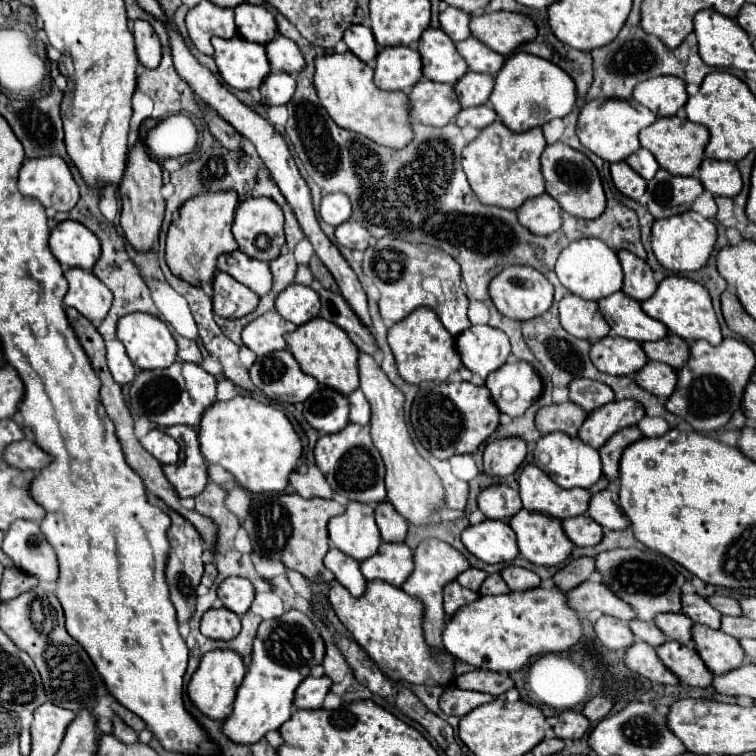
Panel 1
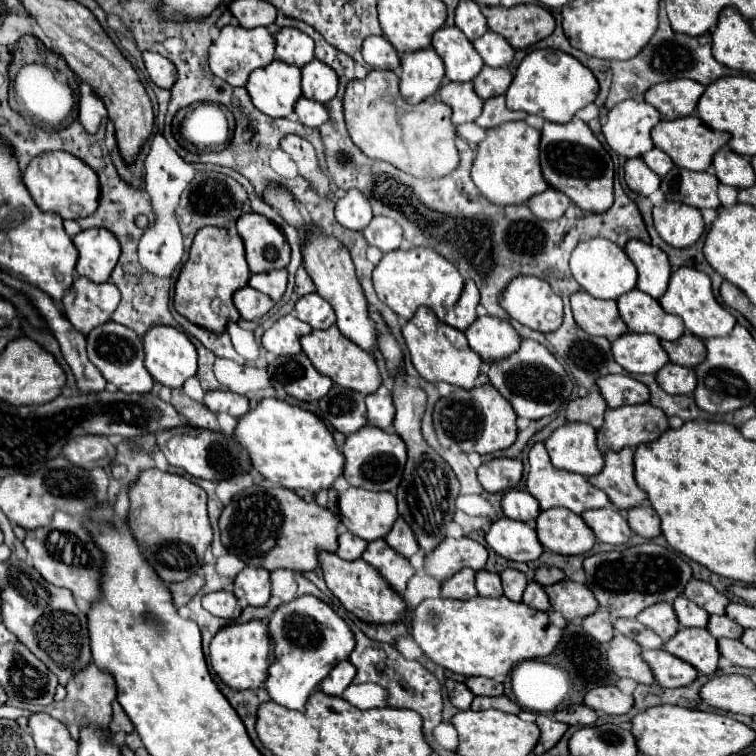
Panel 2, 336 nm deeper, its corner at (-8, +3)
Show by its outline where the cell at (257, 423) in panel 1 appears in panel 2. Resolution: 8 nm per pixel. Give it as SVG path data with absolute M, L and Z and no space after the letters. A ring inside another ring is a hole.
M278 399L258 401L254 405L254 409L238 421L234 437L240 439L240 443L244 443L244 447L250 453L252 465L260 475L264 475L268 481L280 483L282 487L292 489L292 491L306 489L308 493L316 495L320 489L330 489L334 479L338 479L344 469L344 455L336 447L336 441L334 441L330 429L326 427L326 423L322 419L318 419L314 413L310 413L302 407L290 405L286 401L278 401Z

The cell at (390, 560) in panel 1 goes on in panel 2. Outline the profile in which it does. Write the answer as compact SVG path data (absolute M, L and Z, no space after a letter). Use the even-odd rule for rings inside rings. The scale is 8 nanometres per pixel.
M384 539L370 541L366 551L362 553L362 559L370 563L398 595L406 591L406 583L414 575L414 567L408 559L396 555L396 551L392 551L388 543L384 543Z

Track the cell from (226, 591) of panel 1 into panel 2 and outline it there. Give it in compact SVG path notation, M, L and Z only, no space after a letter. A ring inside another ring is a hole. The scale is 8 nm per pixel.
M244 567L236 575L234 595L242 605L266 605L270 599L270 571L262 567Z

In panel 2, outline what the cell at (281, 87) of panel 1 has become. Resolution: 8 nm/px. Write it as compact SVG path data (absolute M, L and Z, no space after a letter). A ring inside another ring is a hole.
M300 99L300 103L296 103L296 115L300 119L302 125L318 129L324 123L328 123L328 109L322 103L312 103L310 99Z

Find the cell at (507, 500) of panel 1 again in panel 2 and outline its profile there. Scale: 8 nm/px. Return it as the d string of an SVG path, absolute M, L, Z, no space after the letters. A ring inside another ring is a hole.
M516 489L504 493L502 509L504 509L506 517L516 519L516 521L524 521L524 523L528 523L530 519L536 521L536 517L540 515L538 501L530 493L516 491Z

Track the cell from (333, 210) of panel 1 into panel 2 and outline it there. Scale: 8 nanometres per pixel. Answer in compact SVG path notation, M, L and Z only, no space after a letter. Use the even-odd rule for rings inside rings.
M356 189L346 191L336 203L336 221L352 231L362 231L372 221L372 209L368 199Z

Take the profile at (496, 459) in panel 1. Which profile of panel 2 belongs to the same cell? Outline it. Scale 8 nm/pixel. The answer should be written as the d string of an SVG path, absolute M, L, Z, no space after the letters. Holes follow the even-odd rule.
M498 457L478 467L478 479L484 491L500 493L512 489L522 477L522 461Z

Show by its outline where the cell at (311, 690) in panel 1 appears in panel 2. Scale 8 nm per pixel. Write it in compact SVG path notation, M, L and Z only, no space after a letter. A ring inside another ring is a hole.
M340 661L320 683L320 687L326 695L342 695L342 691L352 683L354 675L356 675L356 667L350 661Z

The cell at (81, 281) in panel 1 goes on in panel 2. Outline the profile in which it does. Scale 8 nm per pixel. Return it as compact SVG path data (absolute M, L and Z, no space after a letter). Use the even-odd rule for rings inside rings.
M78 277L68 295L62 299L66 317L82 333L88 335L94 327L110 321L110 315L120 303L120 291L114 283L92 283L86 277Z

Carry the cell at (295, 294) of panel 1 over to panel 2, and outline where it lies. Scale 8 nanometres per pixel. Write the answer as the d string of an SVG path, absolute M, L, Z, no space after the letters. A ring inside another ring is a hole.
M308 293L296 303L296 317L314 329L328 329L334 325L334 309L318 293Z

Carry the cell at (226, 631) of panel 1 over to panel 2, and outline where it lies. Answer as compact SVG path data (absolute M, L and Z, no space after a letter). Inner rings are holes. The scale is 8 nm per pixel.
M214 591L214 593L206 593L202 597L202 607L206 611L210 611L212 615L216 617L222 617L222 619L238 619L238 615L242 613L242 607L236 599L234 593L230 591Z

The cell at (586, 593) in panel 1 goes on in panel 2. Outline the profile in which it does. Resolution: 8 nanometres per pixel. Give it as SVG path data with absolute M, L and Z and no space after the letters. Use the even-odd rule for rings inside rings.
M564 579L560 583L544 587L544 591L550 597L552 609L562 613L566 619L582 619L598 609L596 599L586 585Z

